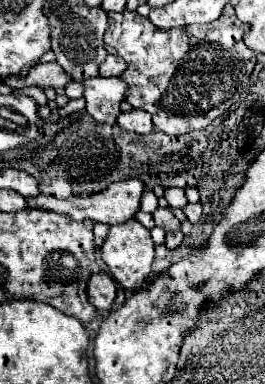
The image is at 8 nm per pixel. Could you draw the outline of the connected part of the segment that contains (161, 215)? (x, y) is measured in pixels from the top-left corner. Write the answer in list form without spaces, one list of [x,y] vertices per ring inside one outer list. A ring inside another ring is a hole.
[[[156,208],[154,210],[154,222],[156,226],[164,228],[166,232],[172,232],[172,230],[180,230],[180,220],[172,214],[170,208]]]

